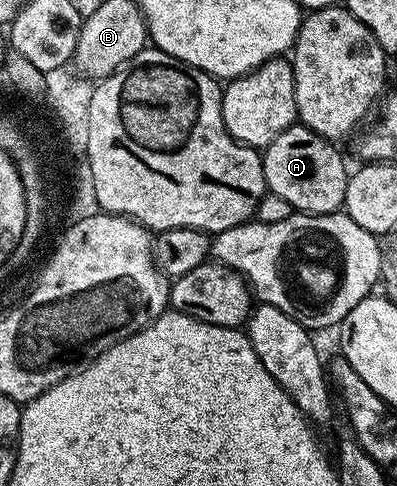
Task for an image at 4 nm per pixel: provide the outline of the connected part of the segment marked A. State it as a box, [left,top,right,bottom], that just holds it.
[261,123,349,215]

